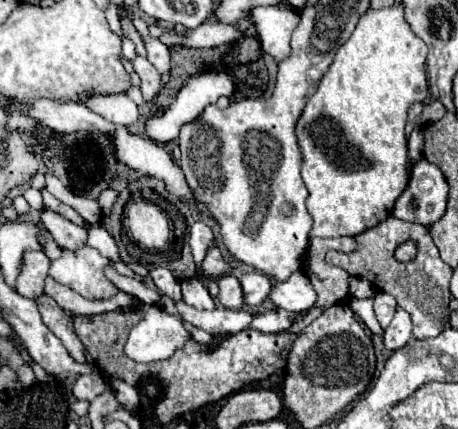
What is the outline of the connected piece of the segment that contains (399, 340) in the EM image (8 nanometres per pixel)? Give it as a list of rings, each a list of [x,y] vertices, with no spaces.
[[[398,308],[394,314],[394,320],[384,330],[384,346],[390,350],[398,350],[398,348],[406,346],[406,342],[410,338],[412,338],[412,320],[410,320],[408,312]]]

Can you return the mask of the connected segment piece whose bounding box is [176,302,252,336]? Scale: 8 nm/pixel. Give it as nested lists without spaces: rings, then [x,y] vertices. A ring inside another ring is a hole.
[[[184,302],[176,304],[176,312],[182,312],[182,322],[190,322],[212,336],[236,334],[240,330],[246,330],[252,320],[252,314],[248,310],[196,310],[194,306],[188,306]]]

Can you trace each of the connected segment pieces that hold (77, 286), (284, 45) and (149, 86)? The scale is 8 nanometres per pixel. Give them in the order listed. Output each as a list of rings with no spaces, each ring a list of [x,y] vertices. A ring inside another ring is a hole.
[[[88,246],[76,252],[64,250],[62,258],[54,262],[60,262],[60,266],[52,266],[54,278],[84,298],[108,300],[118,292],[118,288],[104,274],[104,268],[112,266],[112,262],[98,250]]]
[[[256,6],[250,10],[250,18],[262,52],[282,62],[290,54],[290,36],[300,22],[300,14],[280,6]]]
[[[143,56],[136,57],[132,62],[134,70],[140,74],[142,78],[142,96],[146,102],[152,102],[154,96],[158,94],[160,86],[162,86],[162,74],[150,64],[150,62]]]

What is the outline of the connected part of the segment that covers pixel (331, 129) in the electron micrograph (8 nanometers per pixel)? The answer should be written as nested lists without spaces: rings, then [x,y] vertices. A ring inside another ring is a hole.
[[[404,4],[382,10],[370,8],[358,20],[358,26],[348,42],[338,48],[334,64],[320,80],[318,90],[306,102],[296,122],[296,138],[302,152],[302,180],[308,188],[306,208],[312,216],[310,238],[356,236],[390,216],[396,198],[408,184],[404,124],[410,106],[424,102],[428,94],[426,54],[428,46],[412,32],[412,28],[408,28],[408,22],[404,20]]]

